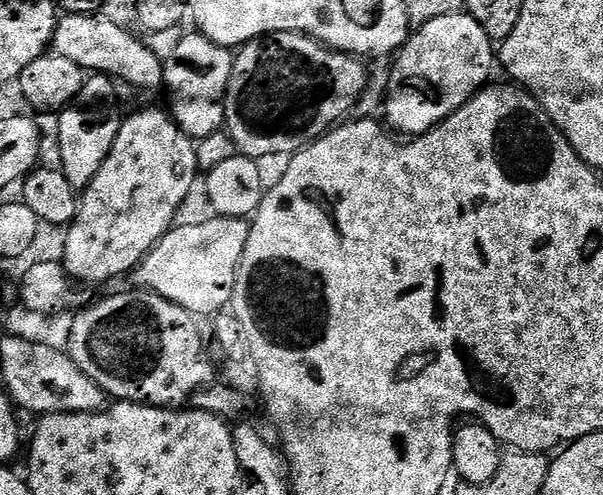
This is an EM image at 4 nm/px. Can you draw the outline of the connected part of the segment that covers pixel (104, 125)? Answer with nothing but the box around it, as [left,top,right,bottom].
[59,74,122,192]

